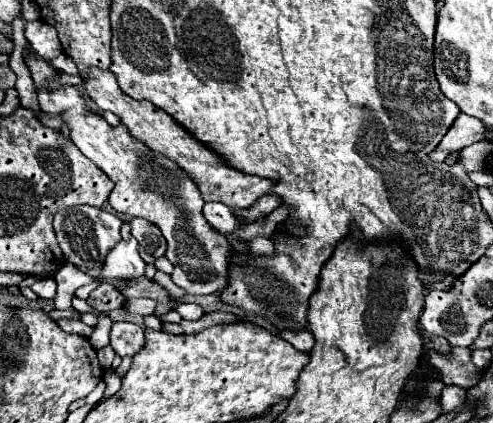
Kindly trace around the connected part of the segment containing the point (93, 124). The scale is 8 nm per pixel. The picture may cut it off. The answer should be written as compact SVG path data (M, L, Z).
M32 52L26 64L32 72L38 90L40 110L52 116L62 116L64 122L68 122L70 126L72 142L114 182L114 188L108 196L110 206L120 214L146 218L160 228L162 236L168 242L166 258L174 266L174 272L170 274L172 282L184 288L188 294L220 292L226 286L230 242L224 234L218 234L206 222L202 214L204 200L190 176L170 158L150 150L144 142L132 138L124 124L114 128L100 116L92 114L84 106L84 96L74 86L46 92L44 84L58 76L58 72L46 60L40 60Z

